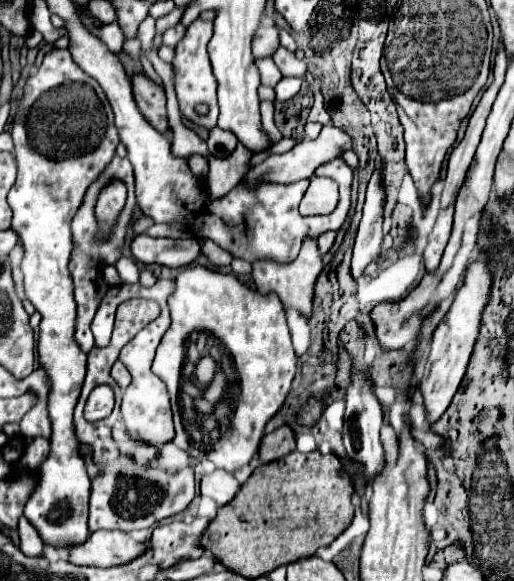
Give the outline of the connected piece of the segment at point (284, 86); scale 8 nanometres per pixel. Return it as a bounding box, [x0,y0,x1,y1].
[275,77,301,101]

